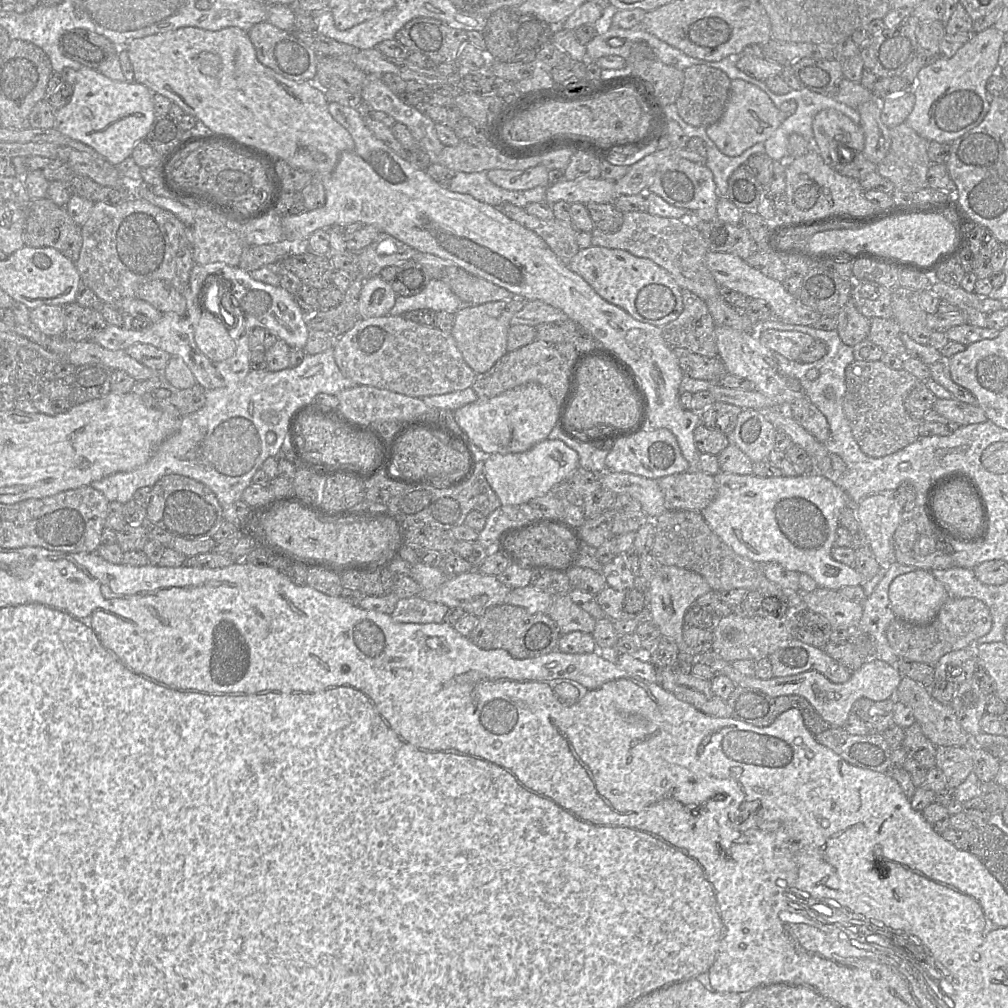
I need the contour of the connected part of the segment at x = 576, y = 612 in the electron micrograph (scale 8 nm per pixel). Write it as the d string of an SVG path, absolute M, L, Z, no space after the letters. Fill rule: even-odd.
M553 594L547 614L556 623L561 635L575 631L592 634L597 621L574 603L568 594Z

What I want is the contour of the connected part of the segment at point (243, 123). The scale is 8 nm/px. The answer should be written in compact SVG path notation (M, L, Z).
M181 27L176 30L157 33L142 38L130 40L125 48L133 66L134 81L145 85L152 93L161 94L171 100L172 103L179 105L186 114L195 116L201 120L212 133L225 134L233 137L243 144L254 146L269 153L277 161L283 160L295 169L305 170L314 176L330 173L336 166L340 155L345 151L354 149L354 140L346 128L338 123L330 114L328 101L325 93L310 85L308 81L296 82L290 80L273 69L263 65L256 56L255 48L246 31L239 27L226 27L218 31L206 30L198 27Z

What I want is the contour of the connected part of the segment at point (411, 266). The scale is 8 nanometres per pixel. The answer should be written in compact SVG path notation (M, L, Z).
M413 259L387 266L380 271L379 276L401 297L419 294L430 281L425 268Z

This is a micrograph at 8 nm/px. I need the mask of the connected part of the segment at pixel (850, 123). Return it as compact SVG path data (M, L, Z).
M826 108L819 111L812 122L813 130L813 146L821 155L825 163L835 169L836 165L839 163L843 165L845 163L851 162L850 158L848 161L839 162L837 159L837 146L846 145L853 149L853 159L864 149L865 139L862 128L859 123L855 123L851 118L843 114L842 112Z

